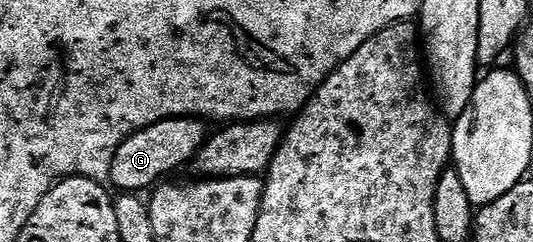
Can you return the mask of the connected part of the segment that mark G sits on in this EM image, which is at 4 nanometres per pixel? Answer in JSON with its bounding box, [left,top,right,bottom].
[108,117,210,193]

